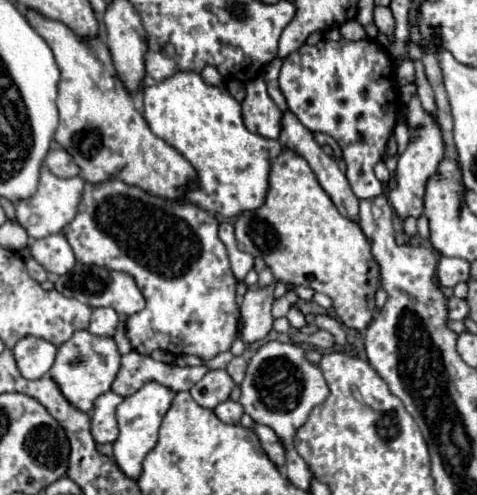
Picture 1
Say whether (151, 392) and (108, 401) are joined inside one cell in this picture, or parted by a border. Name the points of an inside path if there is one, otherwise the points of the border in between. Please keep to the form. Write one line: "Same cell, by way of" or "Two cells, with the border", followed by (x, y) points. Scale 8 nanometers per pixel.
Two cells, with the border (113, 444), (114, 441), (118, 438), (119, 433), (118, 422), (116, 419), (116, 409), (125, 398)

